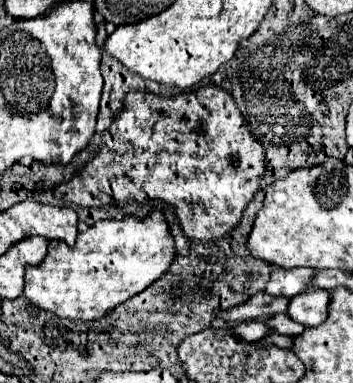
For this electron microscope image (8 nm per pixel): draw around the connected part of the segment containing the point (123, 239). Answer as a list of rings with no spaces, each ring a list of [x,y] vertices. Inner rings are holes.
[[[153,208],[145,218],[125,216],[123,220],[99,220],[87,232],[81,232],[77,236],[75,246],[67,246],[65,242],[59,240],[49,242],[49,252],[45,260],[39,266],[27,268],[25,296],[37,308],[49,310],[59,318],[81,320],[81,322],[99,320],[115,306],[123,304],[125,300],[133,298],[135,294],[149,288],[155,280],[159,280],[169,270],[175,258],[177,258],[177,250],[167,220],[163,216],[163,210]]]

